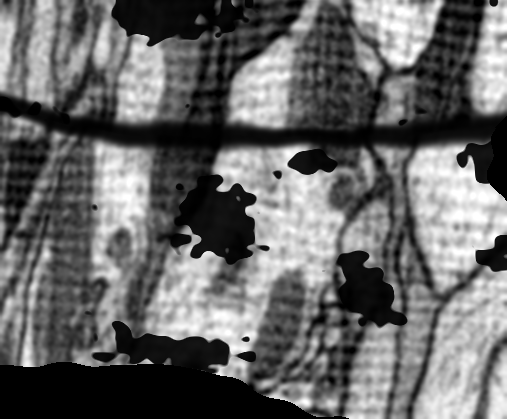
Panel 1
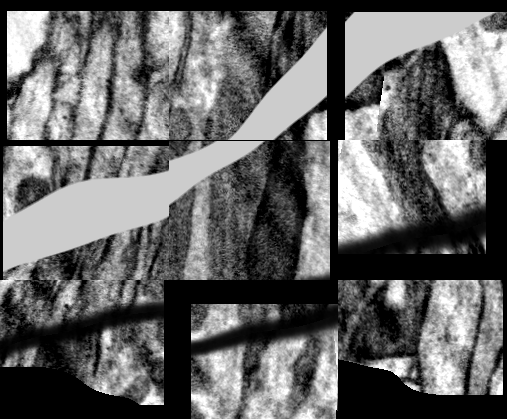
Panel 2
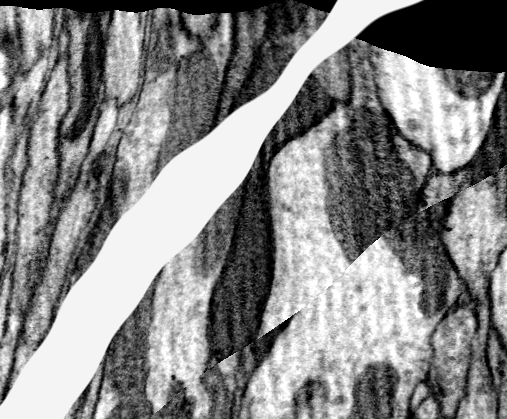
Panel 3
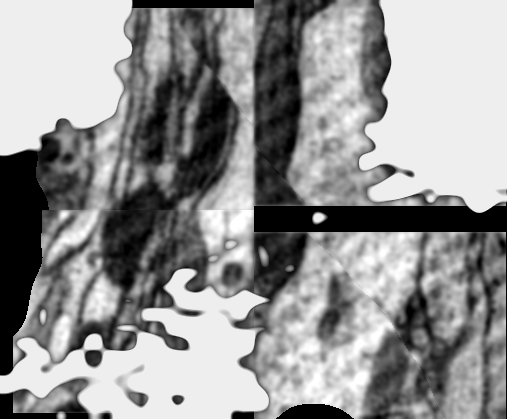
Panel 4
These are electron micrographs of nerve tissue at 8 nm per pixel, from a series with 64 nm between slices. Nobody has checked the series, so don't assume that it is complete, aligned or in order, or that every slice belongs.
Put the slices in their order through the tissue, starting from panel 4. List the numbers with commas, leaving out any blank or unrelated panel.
4, 1, 3, 2

